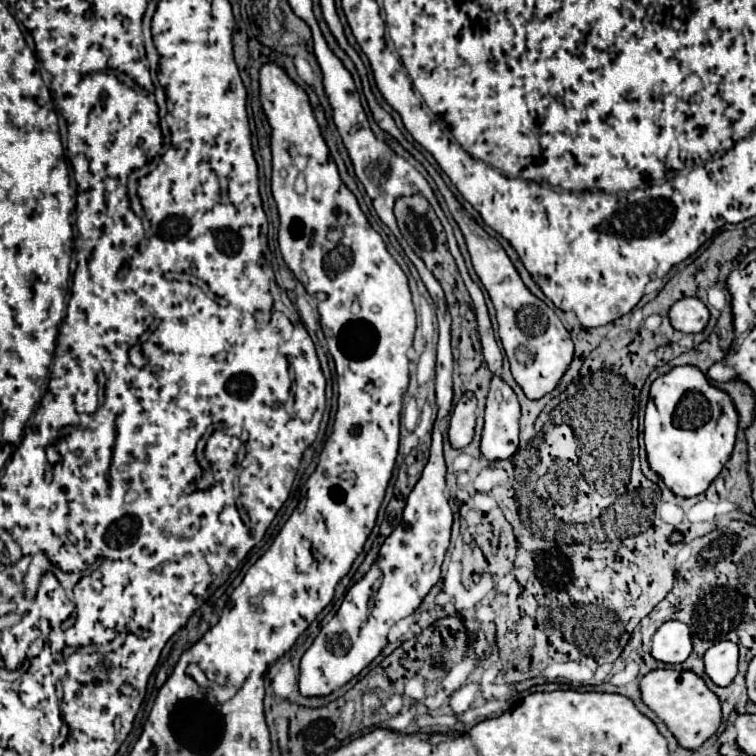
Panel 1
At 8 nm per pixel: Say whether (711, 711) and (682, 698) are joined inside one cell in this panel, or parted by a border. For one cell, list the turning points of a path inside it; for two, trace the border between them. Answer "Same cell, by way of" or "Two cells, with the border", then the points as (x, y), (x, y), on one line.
Same cell, by way of (697, 701)

